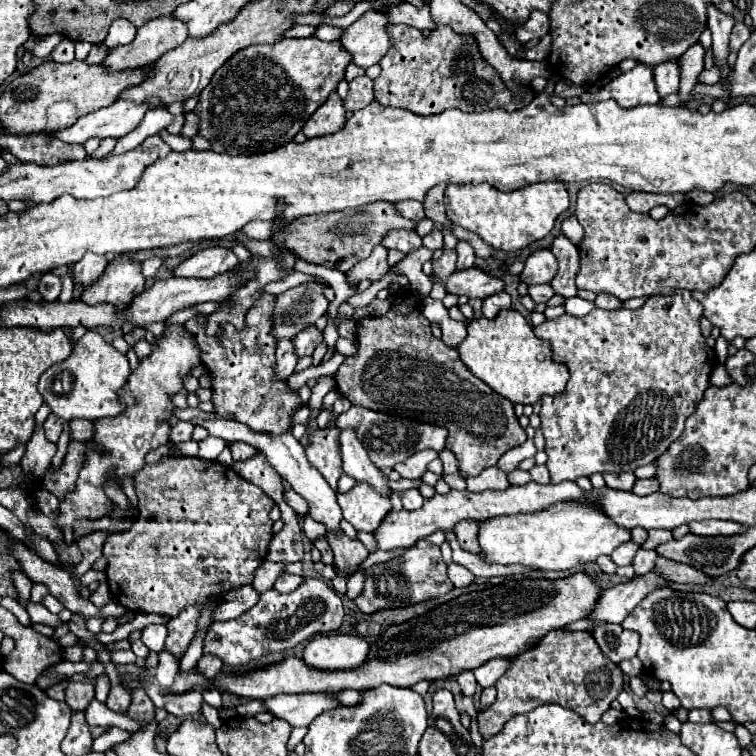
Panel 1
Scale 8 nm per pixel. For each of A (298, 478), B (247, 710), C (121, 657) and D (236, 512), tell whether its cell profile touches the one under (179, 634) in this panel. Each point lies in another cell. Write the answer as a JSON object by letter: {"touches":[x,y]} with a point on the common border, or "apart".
{"A":"apart","B":"apart","C":"apart","D":{"touches":[196,619]}}

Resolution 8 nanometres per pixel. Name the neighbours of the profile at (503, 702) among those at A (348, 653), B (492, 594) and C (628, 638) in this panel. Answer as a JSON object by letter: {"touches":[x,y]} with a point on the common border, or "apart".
{"A":"apart","B":{"touches":[536,643]},"C":{"touches":[601,650]}}

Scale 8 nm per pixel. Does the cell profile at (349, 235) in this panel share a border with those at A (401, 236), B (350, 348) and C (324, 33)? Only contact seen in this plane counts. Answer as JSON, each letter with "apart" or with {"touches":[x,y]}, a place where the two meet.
{"A":{"touches":[397,229]},"B":"apart","C":"apart"}

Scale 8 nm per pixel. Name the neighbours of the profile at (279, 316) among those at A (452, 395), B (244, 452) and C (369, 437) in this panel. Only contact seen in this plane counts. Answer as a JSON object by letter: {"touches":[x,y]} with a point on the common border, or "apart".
{"A":"apart","B":"apart","C":"apart"}

